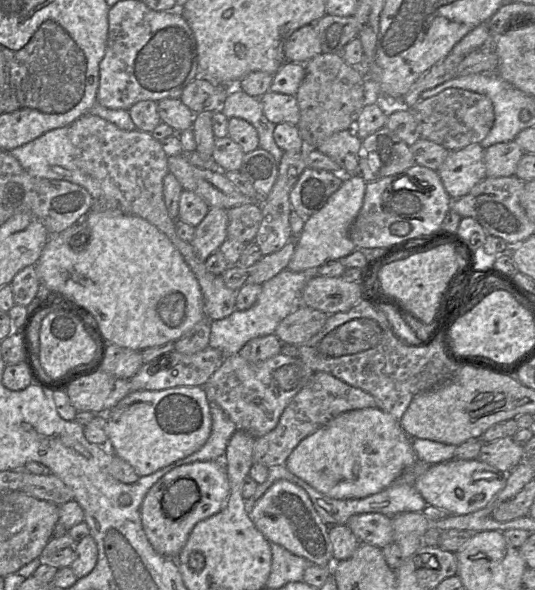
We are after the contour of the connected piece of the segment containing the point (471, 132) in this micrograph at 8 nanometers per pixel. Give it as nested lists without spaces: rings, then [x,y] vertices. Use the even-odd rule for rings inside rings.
[[[448,88],[436,96],[420,100],[412,109],[420,127],[422,139],[435,142],[449,151],[480,143],[494,124],[494,108],[483,94],[458,88]]]

